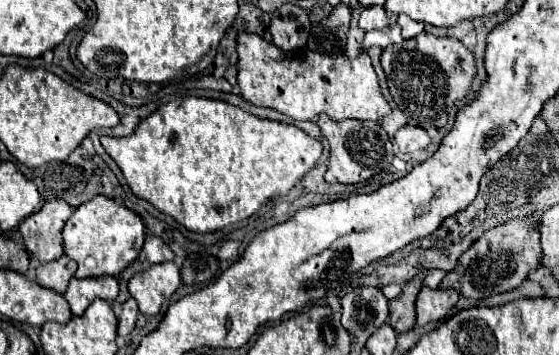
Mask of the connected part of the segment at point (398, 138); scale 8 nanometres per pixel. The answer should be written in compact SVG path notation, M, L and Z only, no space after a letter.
M405 125L403 129L399 129L393 139L397 147L401 149L401 153L413 153L419 149L427 149L431 143L427 131L421 127L413 127L413 125Z

